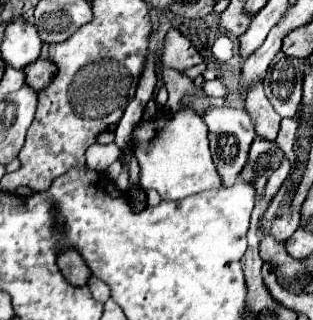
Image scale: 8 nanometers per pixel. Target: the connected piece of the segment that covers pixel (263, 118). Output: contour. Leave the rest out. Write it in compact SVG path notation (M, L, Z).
M262 83L254 85L252 91L248 91L248 99L246 99L244 109L252 117L256 135L262 139L274 141L278 131L280 131L280 115L270 105L270 101L262 89Z

